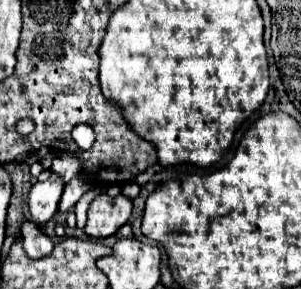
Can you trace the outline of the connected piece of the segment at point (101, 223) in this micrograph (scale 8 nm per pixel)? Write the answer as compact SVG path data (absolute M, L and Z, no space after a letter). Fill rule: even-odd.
M106 191L100 193L88 207L88 223L86 235L100 239L114 235L124 223L128 223L132 213L132 201L126 195L110 197Z

